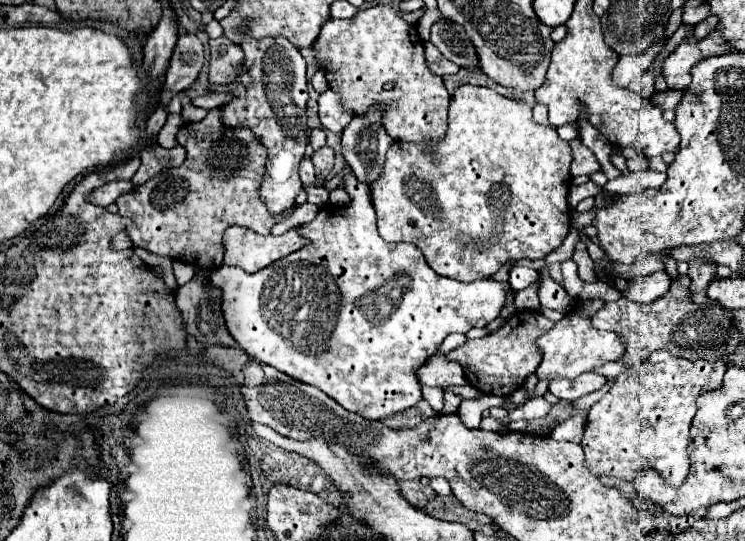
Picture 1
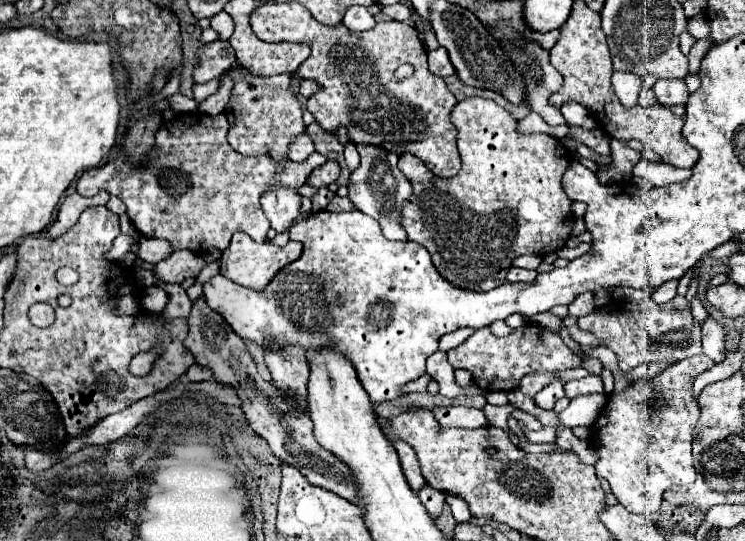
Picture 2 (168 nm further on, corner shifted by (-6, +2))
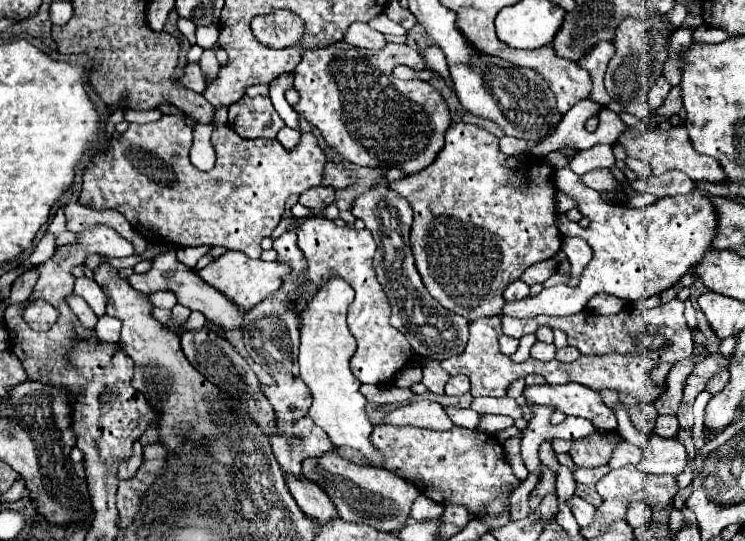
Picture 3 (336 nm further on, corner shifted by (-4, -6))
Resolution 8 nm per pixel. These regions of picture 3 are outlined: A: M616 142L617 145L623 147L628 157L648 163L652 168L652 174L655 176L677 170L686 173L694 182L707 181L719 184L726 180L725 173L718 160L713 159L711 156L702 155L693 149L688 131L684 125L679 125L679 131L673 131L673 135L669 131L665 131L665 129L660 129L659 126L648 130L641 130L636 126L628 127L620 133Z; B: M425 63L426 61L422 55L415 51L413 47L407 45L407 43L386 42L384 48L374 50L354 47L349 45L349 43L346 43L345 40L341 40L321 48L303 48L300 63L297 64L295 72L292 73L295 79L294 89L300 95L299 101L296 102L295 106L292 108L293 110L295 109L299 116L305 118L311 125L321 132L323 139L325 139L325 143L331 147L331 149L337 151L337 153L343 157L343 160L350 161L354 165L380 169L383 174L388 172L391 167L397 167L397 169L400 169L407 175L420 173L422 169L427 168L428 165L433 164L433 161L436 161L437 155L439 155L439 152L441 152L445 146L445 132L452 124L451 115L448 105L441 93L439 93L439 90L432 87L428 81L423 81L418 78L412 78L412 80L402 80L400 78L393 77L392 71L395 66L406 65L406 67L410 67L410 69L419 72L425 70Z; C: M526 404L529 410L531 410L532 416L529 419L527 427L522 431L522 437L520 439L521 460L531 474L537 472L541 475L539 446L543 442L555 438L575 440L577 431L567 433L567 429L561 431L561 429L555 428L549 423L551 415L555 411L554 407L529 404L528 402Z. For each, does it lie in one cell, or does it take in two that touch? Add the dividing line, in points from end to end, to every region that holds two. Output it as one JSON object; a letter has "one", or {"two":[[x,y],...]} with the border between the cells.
{"A":"one","B":"one","C":"one"}

